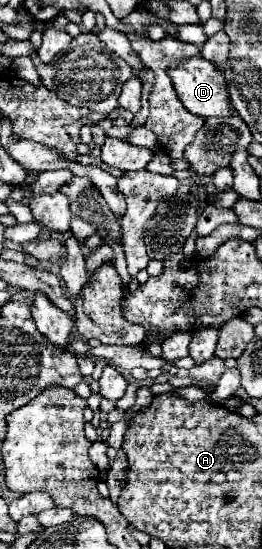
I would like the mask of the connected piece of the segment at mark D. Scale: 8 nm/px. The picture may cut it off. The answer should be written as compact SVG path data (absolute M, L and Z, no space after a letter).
M192 56L186 58L182 62L174 62L168 68L168 76L174 84L174 90L180 98L180 102L184 104L184 108L196 116L202 118L210 118L210 116L232 116L232 104L228 98L228 90L226 90L226 82L220 70L216 70L216 66L208 60L204 60L202 56Z

